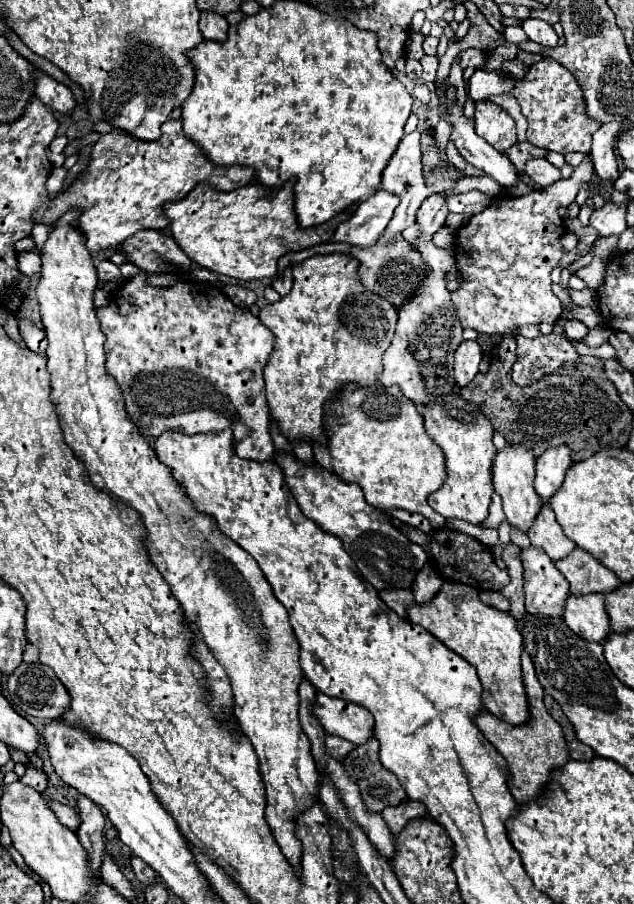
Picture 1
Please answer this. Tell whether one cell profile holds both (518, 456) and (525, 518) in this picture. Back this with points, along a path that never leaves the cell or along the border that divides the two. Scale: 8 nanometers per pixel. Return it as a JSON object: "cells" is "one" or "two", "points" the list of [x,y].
{"cells":"one","points":[[519,501]]}

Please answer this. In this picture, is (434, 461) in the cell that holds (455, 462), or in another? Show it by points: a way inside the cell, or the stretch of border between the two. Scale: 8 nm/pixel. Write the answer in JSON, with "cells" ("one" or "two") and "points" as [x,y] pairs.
{"cells":"two","points":[[423,415],[426,433],[444,452],[447,469],[447,479],[444,486],[428,497],[428,503],[434,511],[440,513],[447,520]]}

